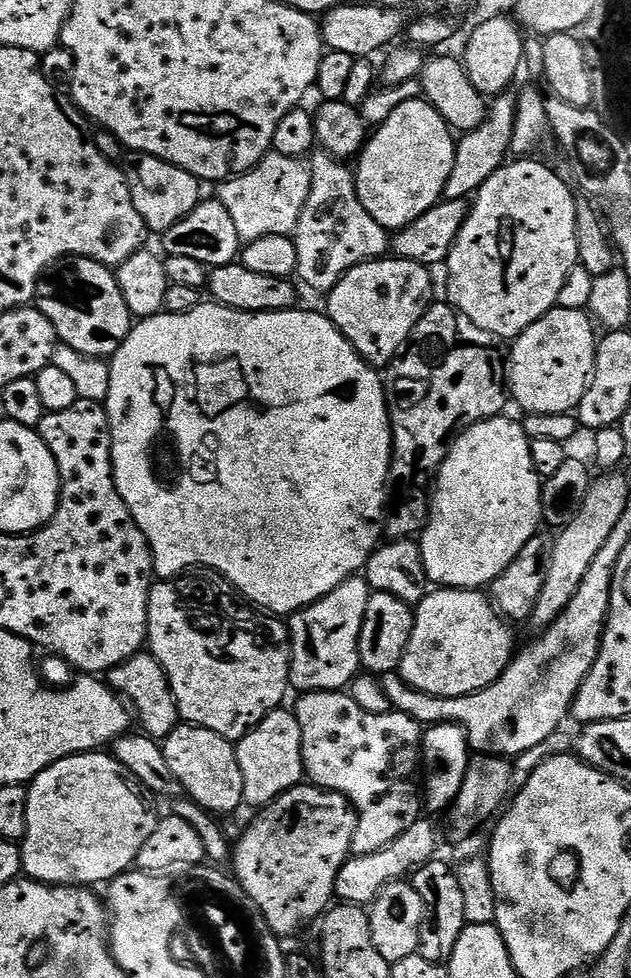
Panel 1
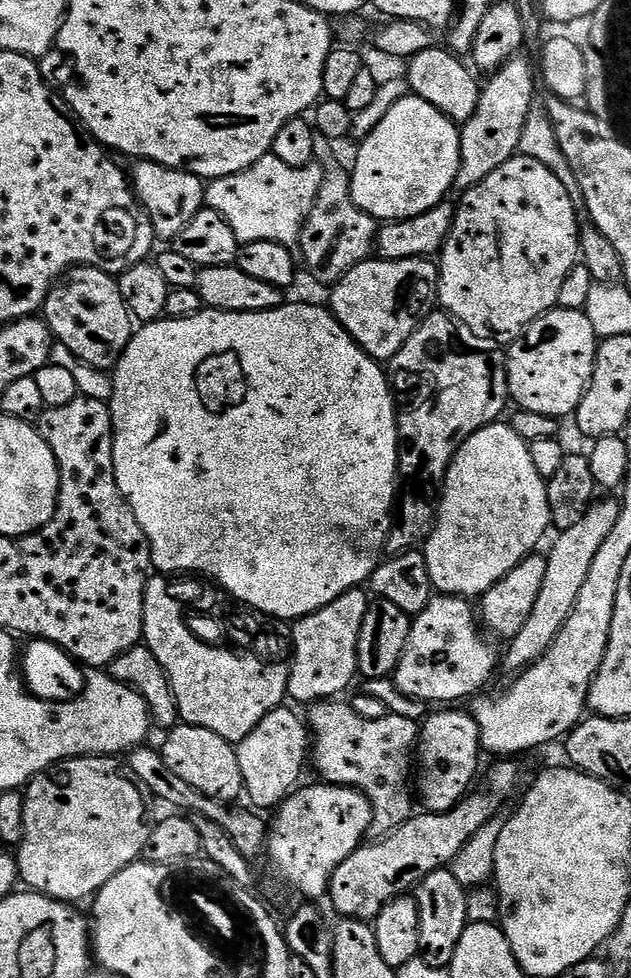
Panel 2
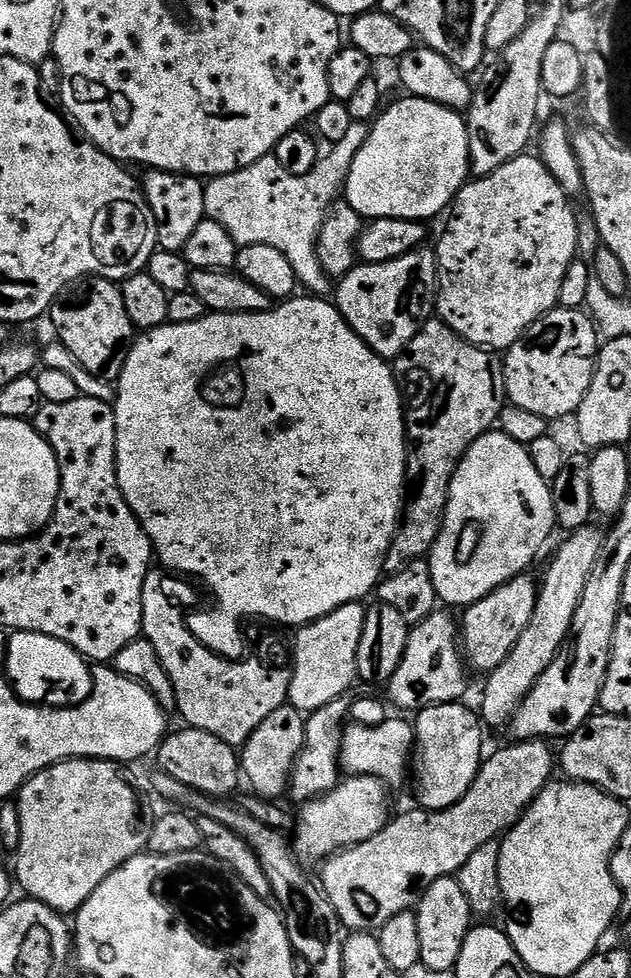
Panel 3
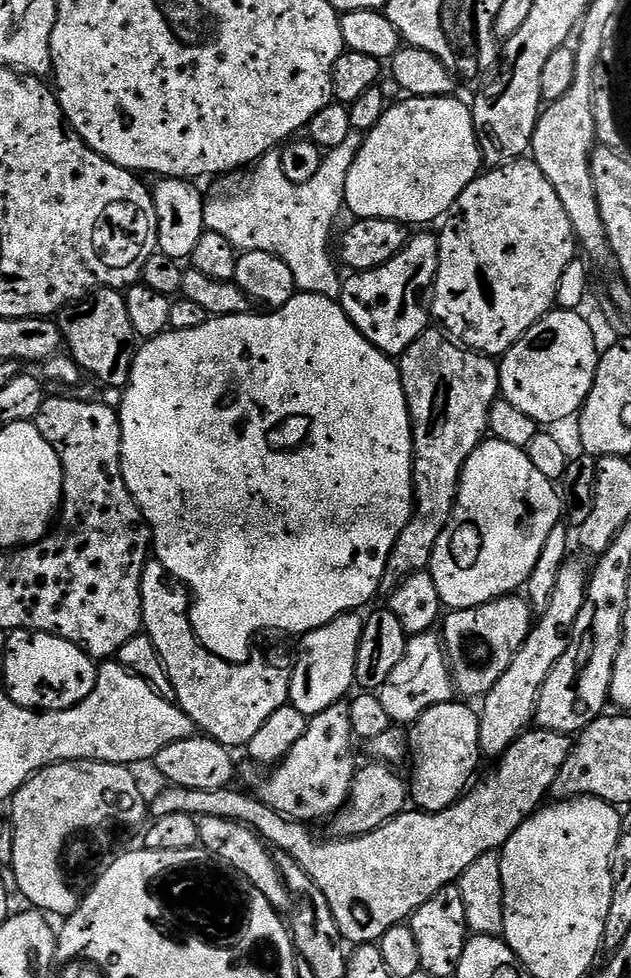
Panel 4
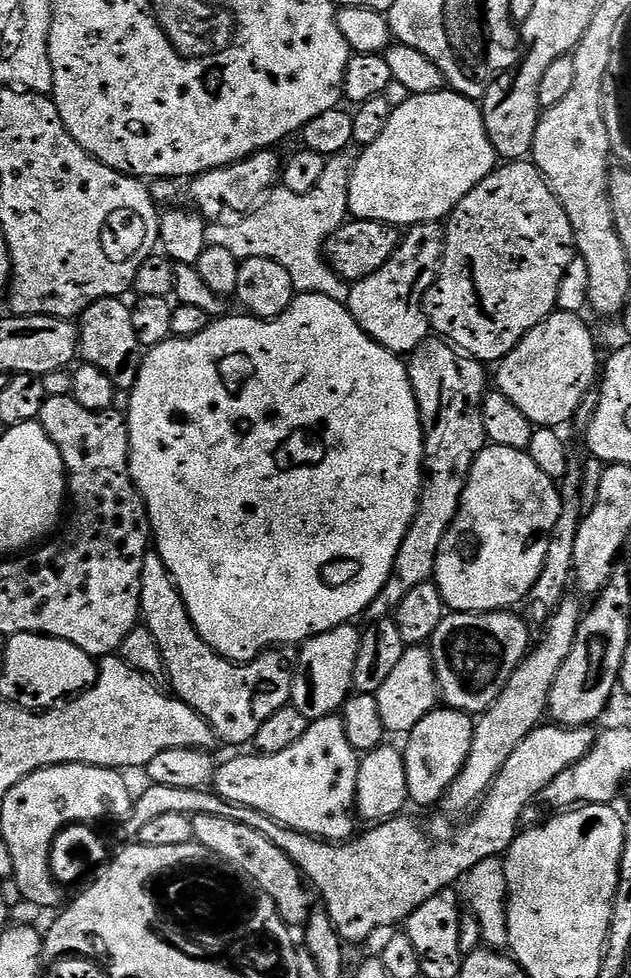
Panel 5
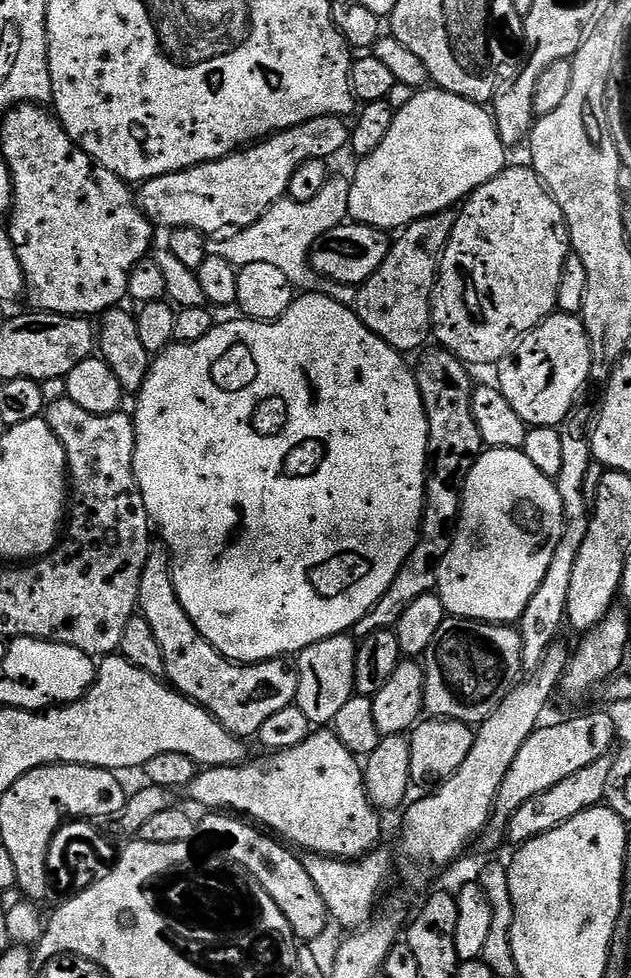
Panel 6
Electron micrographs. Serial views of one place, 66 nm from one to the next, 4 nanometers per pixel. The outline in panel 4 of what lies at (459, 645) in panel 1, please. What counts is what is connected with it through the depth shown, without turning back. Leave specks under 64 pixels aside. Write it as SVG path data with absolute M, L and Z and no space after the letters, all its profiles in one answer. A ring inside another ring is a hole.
M435 631L423 632L409 639L402 662L394 666L378 695L386 714L390 714L396 726L412 726L428 708L453 699L452 672L448 668L441 637Z

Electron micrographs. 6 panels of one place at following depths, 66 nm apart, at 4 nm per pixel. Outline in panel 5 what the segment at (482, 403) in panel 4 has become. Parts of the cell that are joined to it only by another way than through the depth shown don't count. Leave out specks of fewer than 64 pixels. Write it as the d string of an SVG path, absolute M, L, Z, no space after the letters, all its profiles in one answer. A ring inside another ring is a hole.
M429 338L410 353L406 363L424 431L424 483L420 505L402 546L398 546L390 578L368 607L366 616L372 622L389 619L414 586L427 584L435 577L438 546L442 546L442 538L458 514L472 464L488 439L480 407L490 388L490 376L484 373L481 361L464 355L443 338Z

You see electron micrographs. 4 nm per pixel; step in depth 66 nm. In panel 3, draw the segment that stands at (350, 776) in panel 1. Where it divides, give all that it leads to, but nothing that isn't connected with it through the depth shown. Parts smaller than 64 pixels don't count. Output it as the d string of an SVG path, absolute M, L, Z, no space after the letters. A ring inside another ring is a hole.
M389 718L378 726L349 723L340 743L340 767L348 776L373 776L389 789L400 788L410 776L416 730L411 719Z

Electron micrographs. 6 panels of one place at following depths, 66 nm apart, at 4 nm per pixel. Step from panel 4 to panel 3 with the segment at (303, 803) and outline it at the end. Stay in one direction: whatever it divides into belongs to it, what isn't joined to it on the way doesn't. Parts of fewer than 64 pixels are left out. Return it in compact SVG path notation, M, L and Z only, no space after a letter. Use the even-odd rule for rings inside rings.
M351 695L339 696L334 698L334 702L322 706L305 719L306 738L296 759L296 765L292 768L292 779L290 781L290 796L293 796L296 802L317 800L330 790L334 790L336 785L340 783L342 779L340 743L344 737L346 721L352 711L352 702L353 697Z

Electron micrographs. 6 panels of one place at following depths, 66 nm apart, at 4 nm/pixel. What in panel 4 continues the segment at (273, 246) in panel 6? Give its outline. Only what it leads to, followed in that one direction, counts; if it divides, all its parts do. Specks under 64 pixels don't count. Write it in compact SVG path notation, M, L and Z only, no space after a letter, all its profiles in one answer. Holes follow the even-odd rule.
M353 130L342 146L327 149L318 166L318 174L314 174L310 182L301 184L286 178L279 151L267 152L251 169L253 180L245 192L237 196L224 196L221 200L209 199L205 203L205 229L222 234L222 238L226 238L226 242L230 242L240 252L262 250L262 254L274 254L274 258L282 258L282 262L290 266L299 291L339 301L341 269L334 263L333 253L332 256L328 253L328 239L340 216L340 208L342 212L345 207L346 178L363 144L364 136Z

